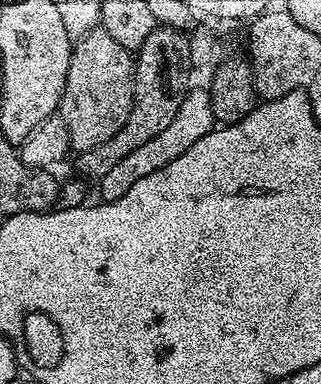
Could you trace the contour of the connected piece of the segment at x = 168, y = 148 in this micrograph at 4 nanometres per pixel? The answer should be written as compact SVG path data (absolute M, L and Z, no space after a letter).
M189 89L178 112L161 134L149 140L147 144L142 144L142 148L130 152L130 156L126 156L126 160L122 160L116 167L110 168L110 172L106 172L106 176L99 179L99 197L103 201L113 202L118 200L118 196L126 196L126 192L130 192L130 188L134 188L134 184L138 184L138 180L142 180L142 176L150 176L150 172L158 172L158 168L166 168L166 164L170 164L170 160L178 160L178 156L182 156L182 152L186 152L186 148L194 148L195 142L202 140L202 136L210 133L216 125L211 93L207 89Z

